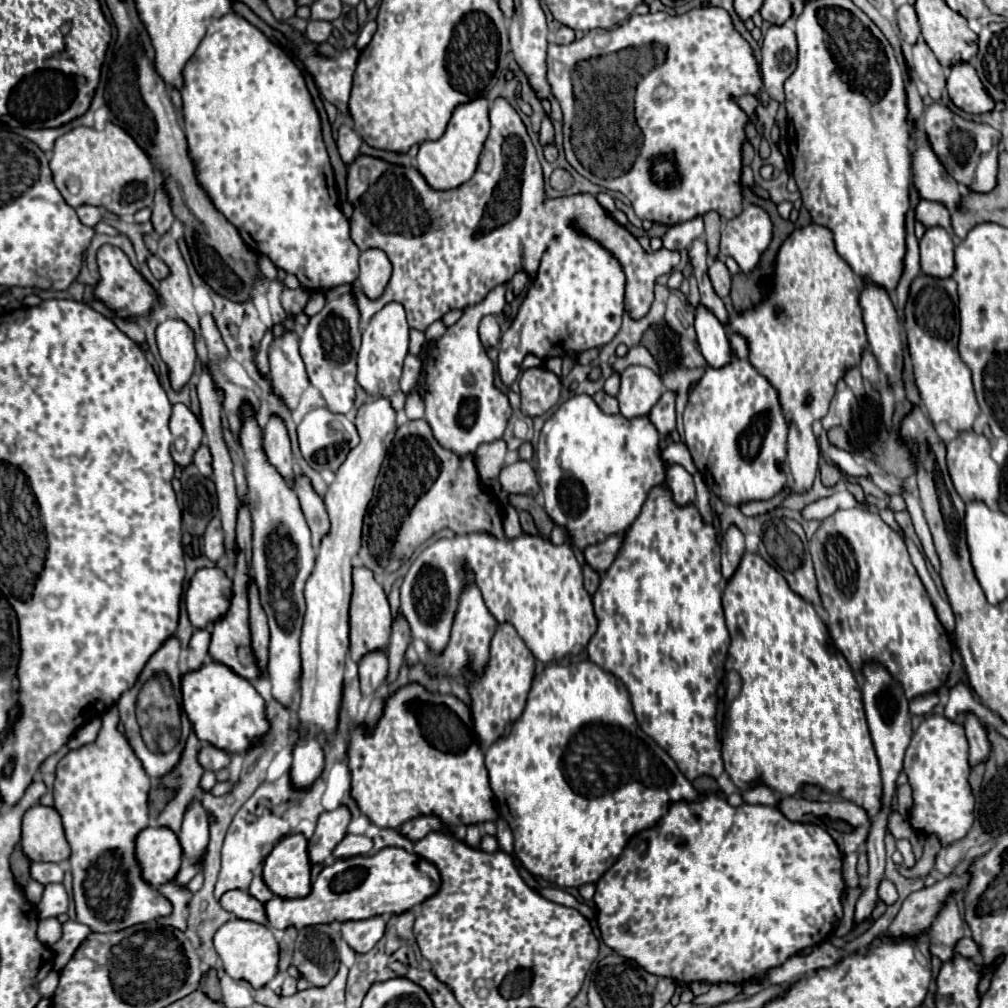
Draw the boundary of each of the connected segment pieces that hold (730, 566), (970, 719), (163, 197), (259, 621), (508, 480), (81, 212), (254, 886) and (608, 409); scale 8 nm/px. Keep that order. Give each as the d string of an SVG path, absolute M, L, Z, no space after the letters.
M731 525L723 533L723 541L721 541L721 567L725 579L729 579L735 573L743 553L745 553L745 535L735 525Z
M959 713L955 723L959 723L965 729L969 741L969 767L987 763L991 755L991 741L987 739L987 729L983 729L979 717L973 713Z
M157 189L151 223L153 223L153 231L155 231L157 237L165 235L171 229L173 213L171 213L171 207L169 207L169 197L167 197L167 193L163 189Z
M253 577L247 585L249 595L249 619L251 619L251 637L253 637L253 651L259 661L259 667L267 669L267 647L269 647L269 627L267 627L267 615L259 603L259 591L255 587Z
M517 461L513 465L507 465L499 473L499 483L503 487L503 493L523 493L535 497L539 493L539 483L533 467L527 461Z
M89 205L79 207L77 209L77 215L79 215L81 223L87 225L87 227L95 227L101 221L101 215L99 215L99 209L97 207L89 207Z
M259 871L255 873L255 877L253 877L253 881L251 881L249 893L251 893L255 899L259 899L261 903L265 903L265 901L269 901L269 899L273 899L273 897L275 897L275 895L273 895L273 891L265 885L265 881L263 881L263 877L261 877L261 873L259 873Z
M597 391L597 393L593 395L593 399L595 399L595 403L597 403L605 413L619 413L617 399L611 397L611 395L607 395L605 391Z

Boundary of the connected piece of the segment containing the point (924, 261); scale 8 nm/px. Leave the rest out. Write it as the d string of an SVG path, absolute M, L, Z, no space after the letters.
M929 227L919 241L921 271L937 279L951 277L955 271L953 249L951 235L943 227Z

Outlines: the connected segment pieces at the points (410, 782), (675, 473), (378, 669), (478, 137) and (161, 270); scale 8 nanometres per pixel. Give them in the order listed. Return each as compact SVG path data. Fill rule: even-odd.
M417 683L401 687L385 701L383 717L373 733L365 733L363 725L355 727L349 745L349 769L353 775L351 795L361 813L377 827L397 829L419 815L435 815L447 825L477 825L497 819L495 805L491 803L493 791L483 763L483 747L475 735L471 709L453 695L431 695Z
M671 465L671 467L667 469L667 479L665 479L665 483L669 485L675 503L679 503L679 505L693 503L693 499L695 499L693 477L691 477L681 465Z
M371 651L359 663L359 681L361 681L361 695L373 695L377 687L387 677L387 653L385 651Z
M479 97L469 103L459 105L453 111L453 117L447 125L447 131L437 141L425 141L419 147L417 155L417 171L423 175L427 185L437 191L455 189L461 183L469 181L475 173L479 153L483 149L483 143L489 133L489 101Z
M149 255L149 257L147 257L147 265L149 265L149 269L151 269L151 273L153 273L155 279L163 279L163 277L169 275L167 265L165 265L157 255Z

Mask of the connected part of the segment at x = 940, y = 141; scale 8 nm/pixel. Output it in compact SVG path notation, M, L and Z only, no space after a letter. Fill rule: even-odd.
M933 103L925 109L923 127L929 135L929 141L933 145L933 151L937 153L939 161L945 165L947 173L957 183L963 183L973 191L983 189L983 193L987 193L995 187L995 183L997 183L997 146L1001 139L999 131L995 131L993 127L989 127L985 123L967 121L941 103ZM979 153L983 153L983 155L979 155ZM975 175L977 175L977 183L981 185L981 189L975 185Z

